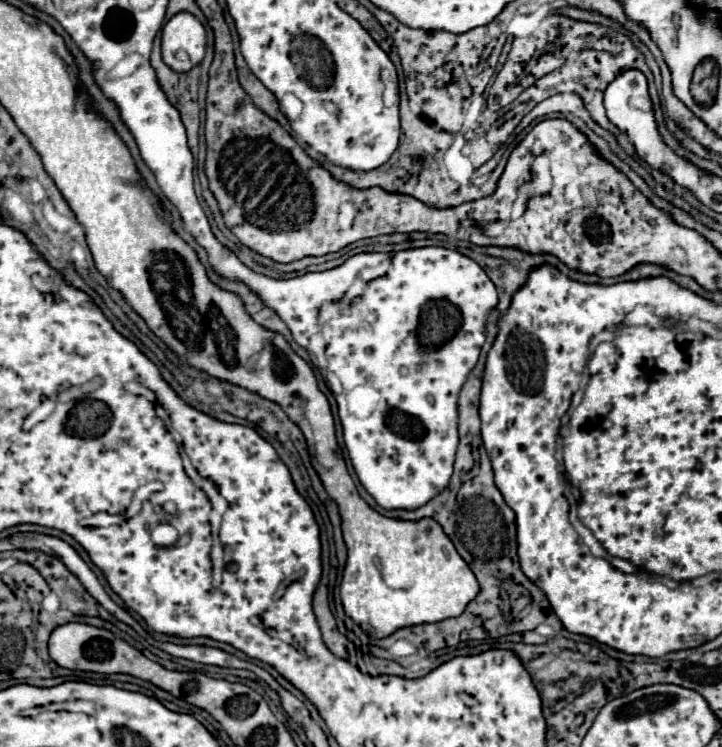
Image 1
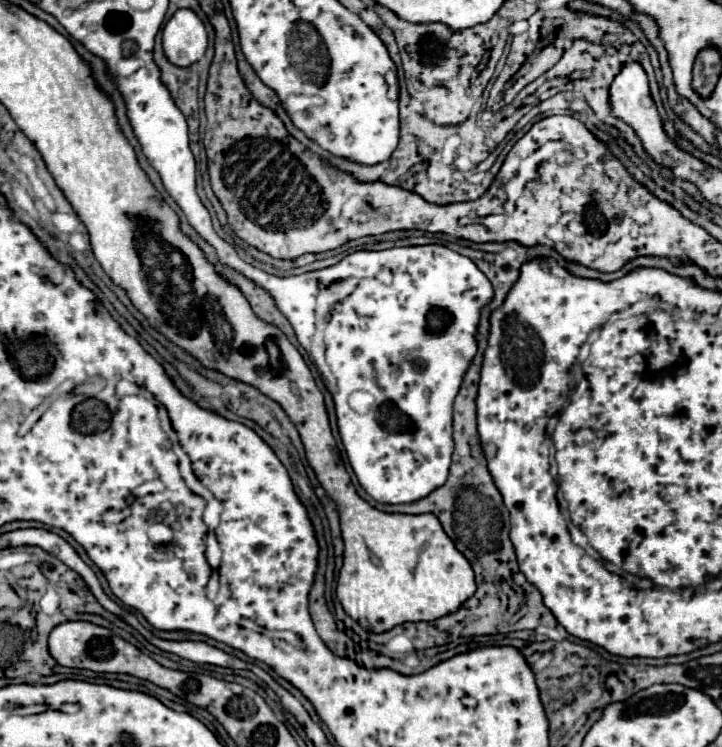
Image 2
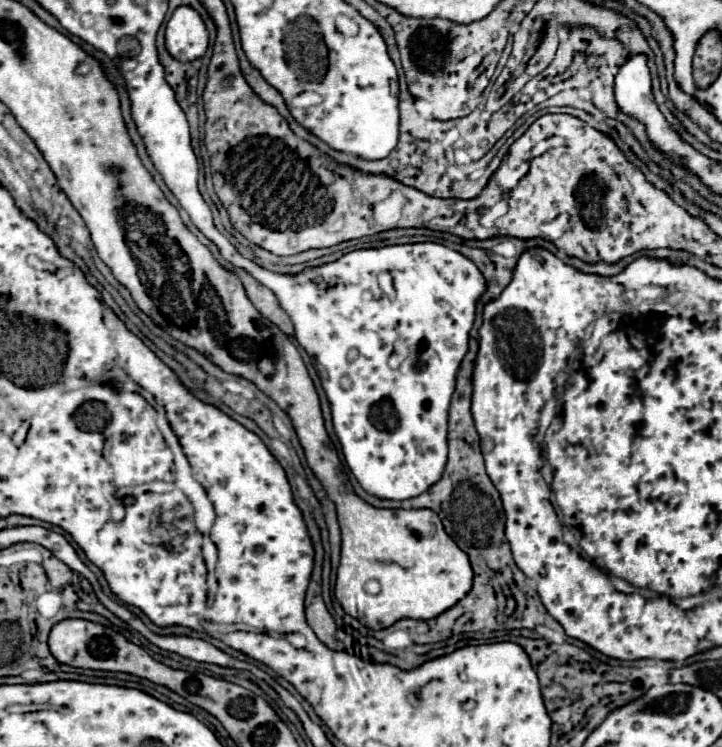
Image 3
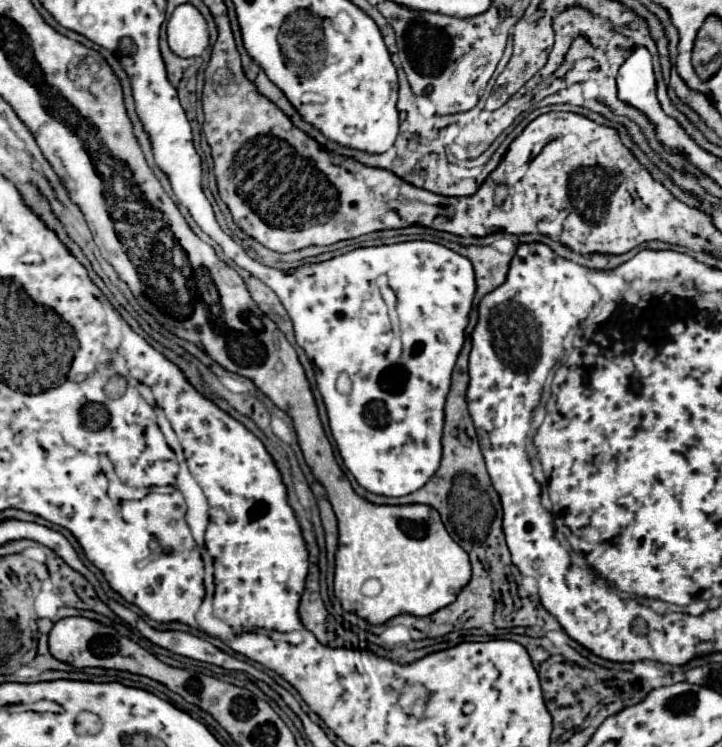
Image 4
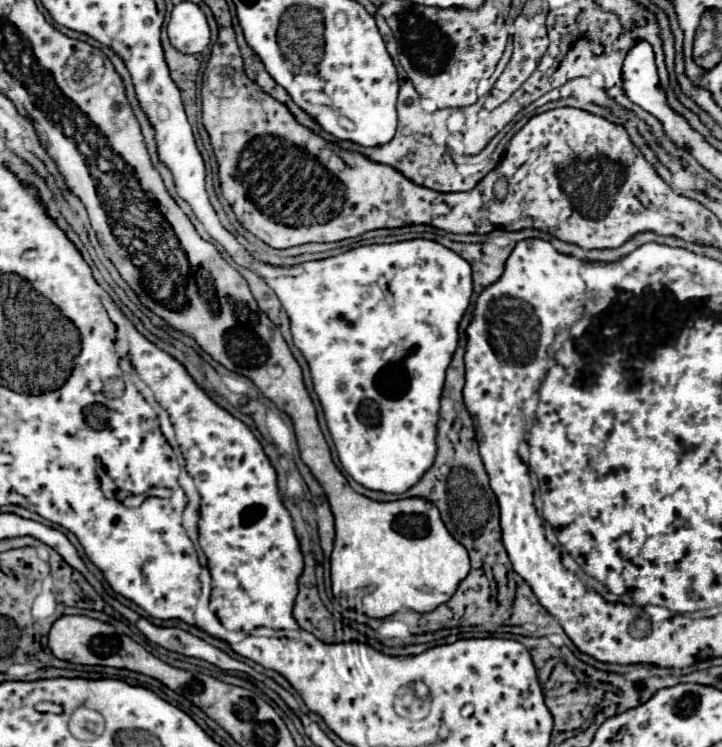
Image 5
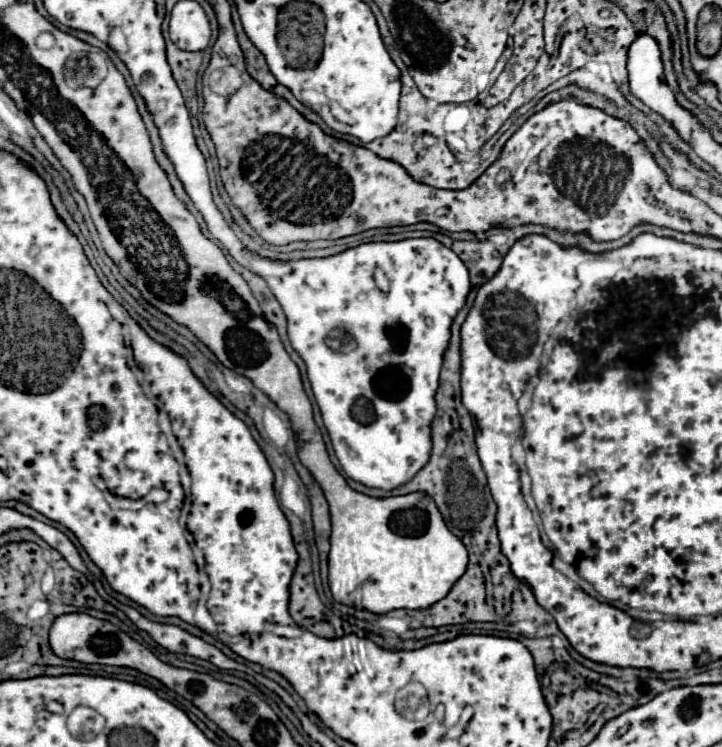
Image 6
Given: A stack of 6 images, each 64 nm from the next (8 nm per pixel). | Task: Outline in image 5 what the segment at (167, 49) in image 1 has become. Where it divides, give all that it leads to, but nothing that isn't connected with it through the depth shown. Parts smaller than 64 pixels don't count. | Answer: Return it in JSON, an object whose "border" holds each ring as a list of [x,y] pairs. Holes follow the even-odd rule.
{"border":[[[192,2],[174,6],[168,22],[170,44],[182,54],[200,54],[210,42],[210,28],[202,10]]]}

